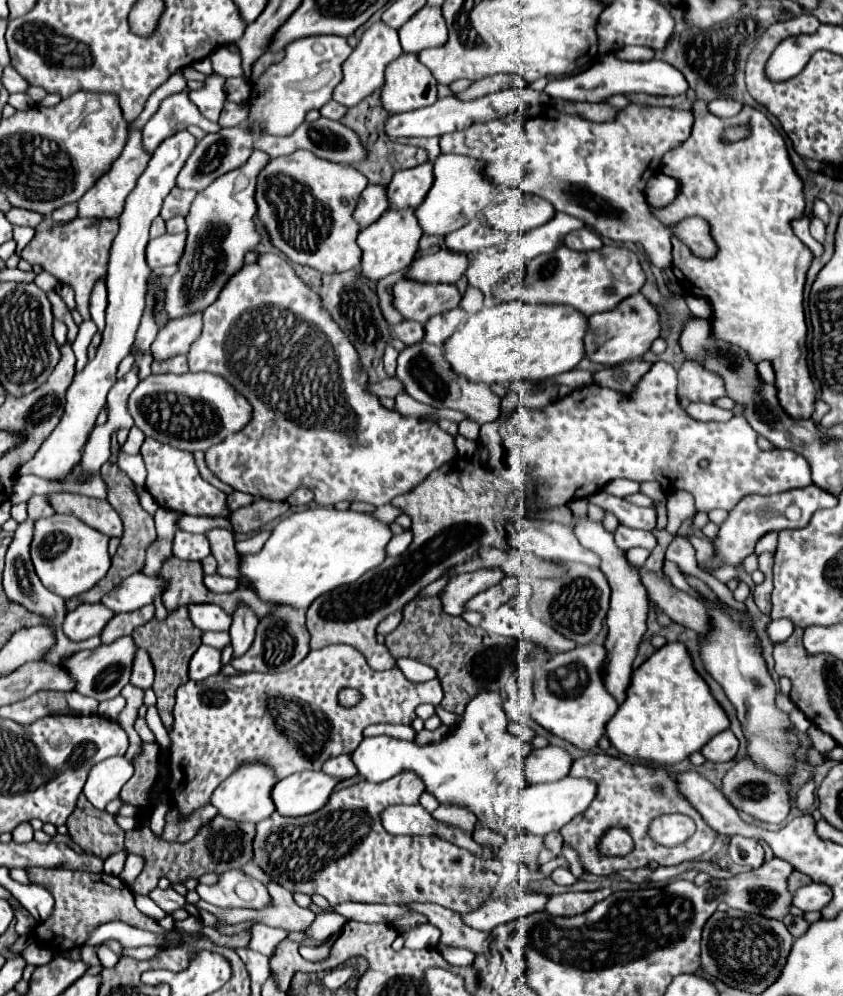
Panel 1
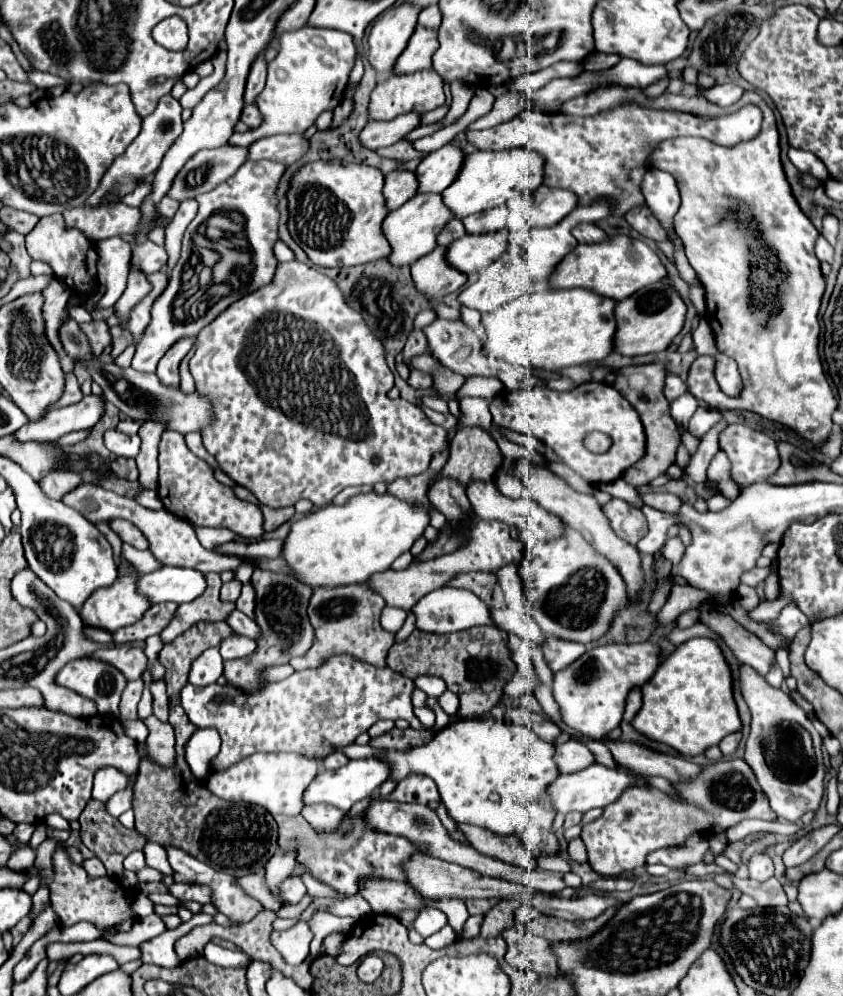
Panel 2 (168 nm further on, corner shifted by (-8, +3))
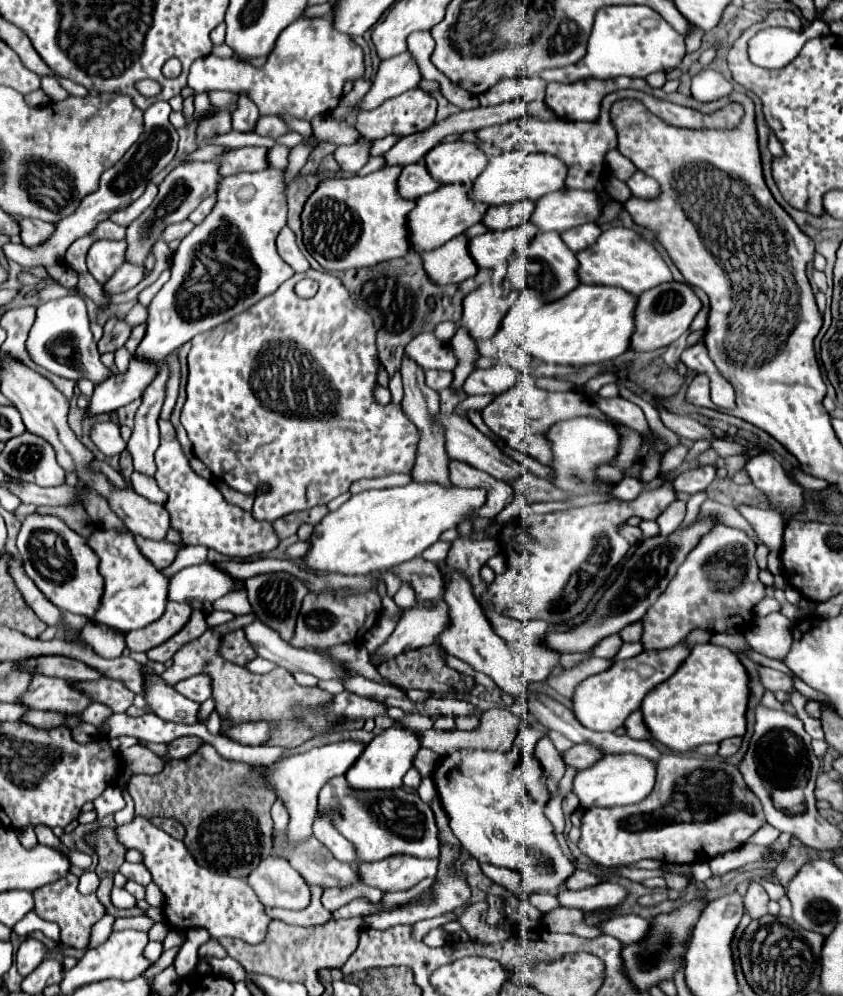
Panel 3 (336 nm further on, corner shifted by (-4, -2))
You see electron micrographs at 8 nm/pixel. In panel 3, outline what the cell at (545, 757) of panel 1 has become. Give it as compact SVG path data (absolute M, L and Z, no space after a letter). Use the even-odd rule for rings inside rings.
M577 744L573 746L569 752L563 754L563 760L569 764L569 766L575 766L577 770L583 770L583 768L589 768L591 764L595 764L597 760L603 758L603 752L601 748L593 746L593 744Z

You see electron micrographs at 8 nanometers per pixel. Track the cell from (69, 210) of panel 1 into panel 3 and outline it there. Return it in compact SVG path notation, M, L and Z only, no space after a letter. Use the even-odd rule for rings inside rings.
M185 220L185 222L181 222L181 224L171 224L171 226L167 226L167 230L163 232L163 240L165 242L171 242L171 240L175 240L175 238L183 238L183 236L187 236L189 232L193 230L193 222L189 222L189 220Z

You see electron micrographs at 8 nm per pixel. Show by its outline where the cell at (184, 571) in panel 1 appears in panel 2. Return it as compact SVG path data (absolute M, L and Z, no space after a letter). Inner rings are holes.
M205 573L205 581L207 581L207 589L203 591L203 595L199 595L197 599L193 599L189 603L181 603L177 607L173 619L161 631L163 643L169 643L183 631L187 631L187 627L191 627L199 621L221 621L221 619L225 619L225 615L229 615L233 611L233 603L221 601L221 597L219 597L221 577L217 573Z

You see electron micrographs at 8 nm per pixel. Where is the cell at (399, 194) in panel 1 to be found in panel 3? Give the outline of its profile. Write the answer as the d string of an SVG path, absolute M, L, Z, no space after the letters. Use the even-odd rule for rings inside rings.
M457 140L431 148L425 154L427 168L441 184L473 184L487 166L487 156L473 142Z

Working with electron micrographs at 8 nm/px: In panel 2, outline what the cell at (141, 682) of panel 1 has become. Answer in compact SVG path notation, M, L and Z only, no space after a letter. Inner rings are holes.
M115 645L111 649L95 651L95 655L91 655L91 657L103 659L103 661L119 667L119 671L123 671L123 675L127 679L139 679L147 669L147 657L145 657L143 649L139 649L139 647Z

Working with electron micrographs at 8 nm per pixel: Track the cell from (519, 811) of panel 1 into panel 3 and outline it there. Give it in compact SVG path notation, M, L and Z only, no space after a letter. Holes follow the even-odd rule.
M607 754L591 768L579 770L573 782L573 790L581 800L583 808L589 806L625 806L637 804L647 798L655 786L657 762L639 754Z

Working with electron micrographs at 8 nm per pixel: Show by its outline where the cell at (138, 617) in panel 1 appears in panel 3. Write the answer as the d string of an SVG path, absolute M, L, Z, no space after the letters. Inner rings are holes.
M169 602L167 612L155 624L149 624L147 628L129 632L125 636L127 648L135 650L135 652L147 652L147 650L167 642L171 636L175 636L187 624L191 610L193 608L185 602Z

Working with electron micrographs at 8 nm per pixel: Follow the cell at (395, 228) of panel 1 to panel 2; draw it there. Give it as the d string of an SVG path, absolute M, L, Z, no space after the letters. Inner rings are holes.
M415 195L411 201L403 203L399 209L391 211L385 221L383 221L383 235L389 241L391 253L387 261L391 261L393 267L403 267L415 263L419 257L431 253L437 243L435 237L437 233L445 227L445 223L451 219L451 211L443 207L441 195Z

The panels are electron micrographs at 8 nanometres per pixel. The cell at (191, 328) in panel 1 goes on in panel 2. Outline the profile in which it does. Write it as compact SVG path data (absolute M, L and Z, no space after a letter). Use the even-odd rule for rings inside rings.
M183 337L179 339L159 361L157 365L157 375L163 383L167 385L179 385L179 373L177 373L177 367L181 363L181 359L191 351L195 343L195 337Z

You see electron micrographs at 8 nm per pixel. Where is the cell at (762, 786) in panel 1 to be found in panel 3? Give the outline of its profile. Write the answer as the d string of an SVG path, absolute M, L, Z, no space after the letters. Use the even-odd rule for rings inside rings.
M663 754L657 764L657 784L647 800L641 800L639 804L611 808L591 806L585 810L581 818L581 838L577 842L577 848L583 856L591 858L599 866L623 866L639 862L643 858L679 866L709 862L719 854L741 848L767 822L759 798L749 790L737 766L715 758L697 760L677 754Z

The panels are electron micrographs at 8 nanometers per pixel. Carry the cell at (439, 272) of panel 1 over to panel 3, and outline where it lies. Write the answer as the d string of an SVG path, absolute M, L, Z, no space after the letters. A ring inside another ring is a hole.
M525 220L517 228L495 230L495 232L487 232L483 236L471 238L469 250L479 268L493 268L497 264L503 264L507 256L515 254L519 246L531 242L537 232L539 228L533 222Z

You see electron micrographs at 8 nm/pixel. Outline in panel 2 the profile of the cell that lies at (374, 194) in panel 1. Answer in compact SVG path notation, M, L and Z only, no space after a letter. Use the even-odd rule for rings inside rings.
M391 171L385 175L385 185L383 185L383 197L385 205L389 211L401 207L407 199L411 199L415 191L415 175L411 171Z

